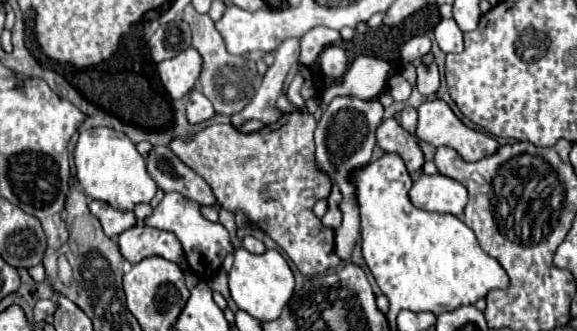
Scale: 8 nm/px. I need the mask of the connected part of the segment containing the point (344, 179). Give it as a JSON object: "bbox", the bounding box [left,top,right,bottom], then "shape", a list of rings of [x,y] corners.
{"bbox":[315,96,383,260],"shape":[[[355,96],[335,98],[329,108],[323,112],[317,130],[315,130],[315,144],[317,144],[317,168],[325,172],[339,188],[341,202],[339,210],[343,214],[343,226],[335,230],[335,252],[341,260],[351,256],[355,240],[359,238],[359,208],[357,208],[357,188],[351,180],[351,174],[359,168],[365,168],[371,162],[373,148],[375,148],[375,130],[383,122],[383,106],[379,100],[361,100]]]}

